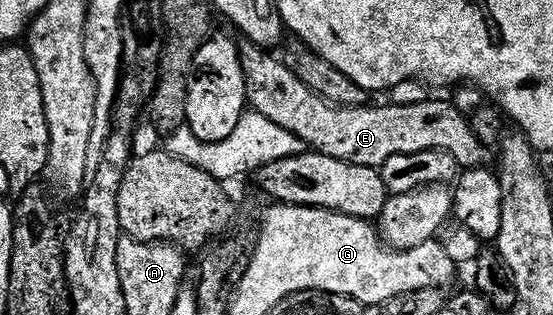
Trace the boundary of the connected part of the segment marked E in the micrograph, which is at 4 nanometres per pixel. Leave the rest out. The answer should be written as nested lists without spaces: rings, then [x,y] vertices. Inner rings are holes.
[[[260,46],[240,48],[246,104],[254,112],[298,136],[312,152],[378,170],[395,159],[395,155],[415,155],[423,151],[449,153],[462,170],[479,169],[486,164],[486,145],[479,143],[470,118],[460,113],[452,100],[430,99],[415,103],[415,107],[386,103],[364,109],[344,109],[327,104],[315,95],[315,91],[299,83],[284,60],[273,55]]]

